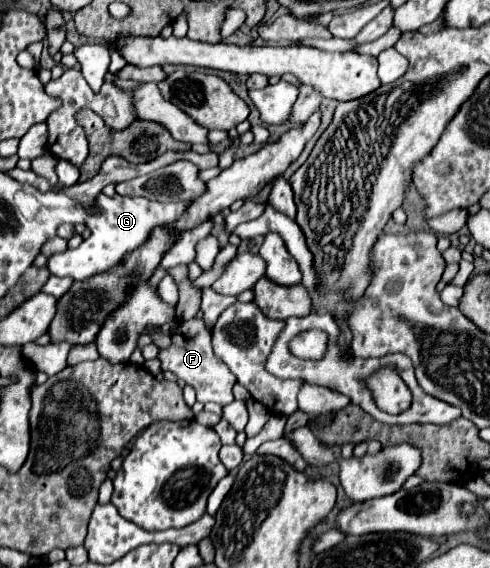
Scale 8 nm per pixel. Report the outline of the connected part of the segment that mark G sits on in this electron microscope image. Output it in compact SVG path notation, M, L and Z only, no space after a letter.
M99 194L95 204L99 212L91 214L86 222L86 227L91 231L89 238L83 240L75 250L65 250L49 258L49 270L55 276L71 276L75 280L87 280L91 276L117 268L129 252L137 250L151 238L153 228L169 226L181 220L181 216L191 206L191 200L163 204L163 202L149 200L149 198L129 198L129 196L119 196L119 194L109 198L105 194Z

